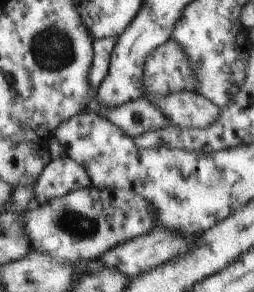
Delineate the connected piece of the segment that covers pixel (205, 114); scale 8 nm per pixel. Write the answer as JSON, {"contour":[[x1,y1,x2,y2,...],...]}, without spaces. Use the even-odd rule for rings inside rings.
{"contour":[[180,91,169,95,143,96,156,105,170,124,183,129,209,127,219,115,221,108,194,91]]}

